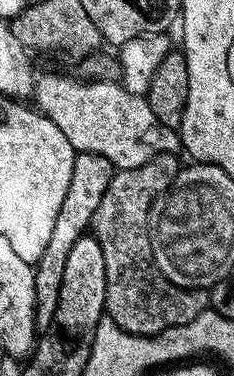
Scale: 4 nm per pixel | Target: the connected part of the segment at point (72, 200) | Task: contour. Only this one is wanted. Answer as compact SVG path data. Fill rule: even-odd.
M94 152L77 153L74 172L70 172L70 188L66 188L66 200L62 200L62 208L58 208L58 216L54 219L54 232L50 232L50 241L34 264L37 331L43 332L51 327L54 310L58 307L66 259L79 238L89 233L94 212L98 212L98 204L102 204L102 196L106 196L106 188L110 188L110 180L116 173L116 167L106 160L106 156L98 156Z

